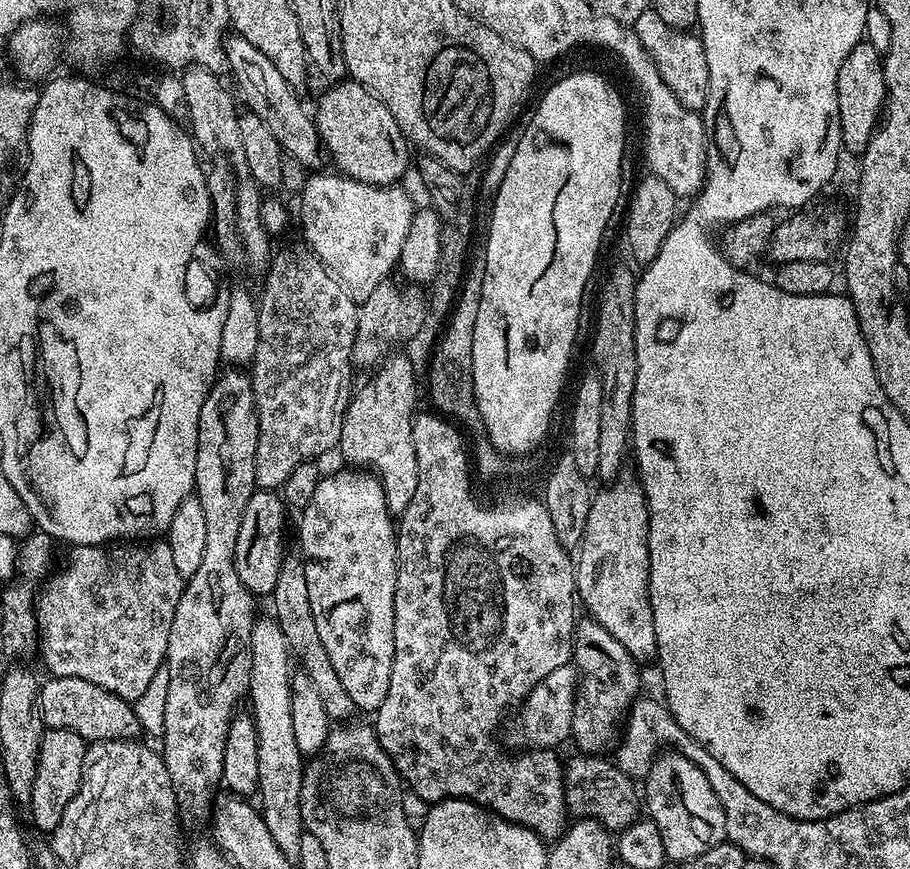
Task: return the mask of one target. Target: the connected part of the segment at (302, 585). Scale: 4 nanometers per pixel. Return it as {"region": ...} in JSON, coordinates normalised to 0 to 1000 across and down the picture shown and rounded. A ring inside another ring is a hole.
{"region":[[[313,639],[310,651],[305,656],[305,665],[301,670],[301,679],[297,687],[301,703],[301,712],[308,718],[310,730],[322,751],[330,753],[332,771],[345,785],[349,800],[354,803],[354,812],[358,812],[362,830],[378,831],[389,819],[385,799],[380,799],[380,789],[376,789],[376,780],[371,780],[367,766],[363,762],[363,753],[358,753],[358,743],[354,743],[354,734],[349,734],[349,720],[345,720],[345,702],[341,702],[341,678],[336,671],[336,651],[329,639]]]}

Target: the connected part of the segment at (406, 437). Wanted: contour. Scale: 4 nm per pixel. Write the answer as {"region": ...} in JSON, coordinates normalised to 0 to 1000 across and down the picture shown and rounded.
{"region":[[[434,407],[427,409],[412,427],[409,442],[382,461],[371,520],[387,533],[384,535],[411,544],[422,560],[426,588],[438,591],[446,587],[451,573],[455,573],[455,559],[459,559],[459,532],[453,503],[453,480],[459,473],[457,433],[453,429],[452,417]]]}

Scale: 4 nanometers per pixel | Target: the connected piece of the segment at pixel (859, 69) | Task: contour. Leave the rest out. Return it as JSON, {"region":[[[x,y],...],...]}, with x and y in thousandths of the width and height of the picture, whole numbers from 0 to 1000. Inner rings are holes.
{"region":[[[946,48],[934,58],[930,71],[921,81],[921,136],[923,137],[923,165],[940,177],[947,177],[956,159],[967,145],[971,132],[971,117],[976,113],[969,61],[953,48]]]}

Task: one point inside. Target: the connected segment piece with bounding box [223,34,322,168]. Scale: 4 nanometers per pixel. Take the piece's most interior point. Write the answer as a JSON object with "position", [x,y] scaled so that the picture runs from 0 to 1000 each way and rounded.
{"position":[295,108]}

